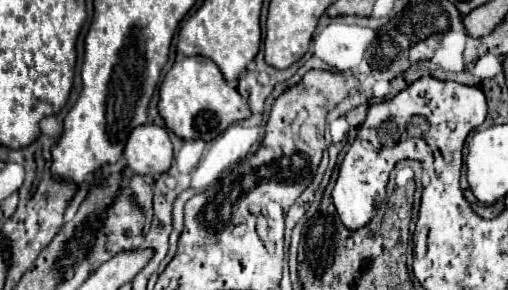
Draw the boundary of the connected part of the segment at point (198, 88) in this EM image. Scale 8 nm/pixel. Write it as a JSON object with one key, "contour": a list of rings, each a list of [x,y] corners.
{"contour":[[[185,56],[175,60],[159,86],[157,110],[165,120],[165,126],[183,140],[213,140],[229,124],[251,116],[247,100],[231,88],[215,62],[205,56]]]}

